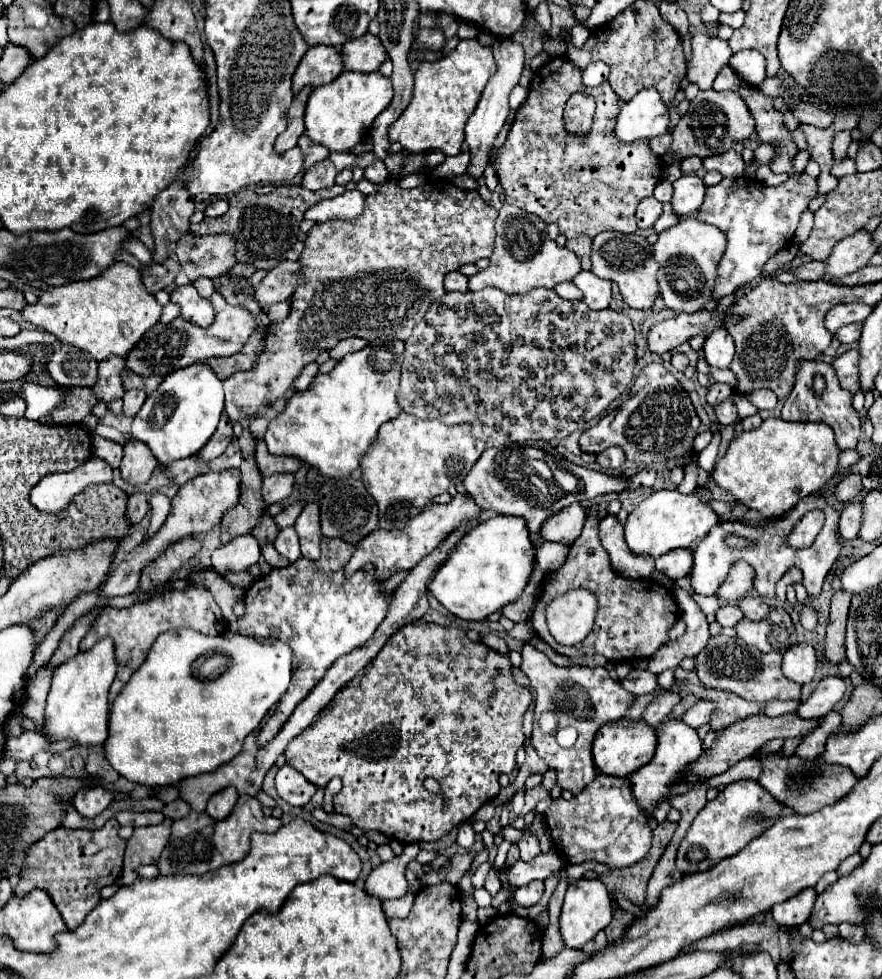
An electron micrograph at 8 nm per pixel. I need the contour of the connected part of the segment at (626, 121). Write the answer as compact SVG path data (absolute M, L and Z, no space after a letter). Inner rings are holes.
M643 88L635 98L625 102L615 124L615 134L623 142L649 140L665 132L669 132L669 108L655 88Z

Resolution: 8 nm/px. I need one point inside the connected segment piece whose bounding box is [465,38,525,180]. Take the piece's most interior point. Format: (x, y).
(485, 123)

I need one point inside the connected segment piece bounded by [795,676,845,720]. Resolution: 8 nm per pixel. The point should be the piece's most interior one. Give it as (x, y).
(826, 696)

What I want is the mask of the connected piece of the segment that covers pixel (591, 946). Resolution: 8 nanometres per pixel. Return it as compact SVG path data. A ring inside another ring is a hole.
M599 932L591 942L587 942L581 950L587 952L587 954L593 954L593 952L599 952L603 946L607 944L607 938L605 938L605 932Z

